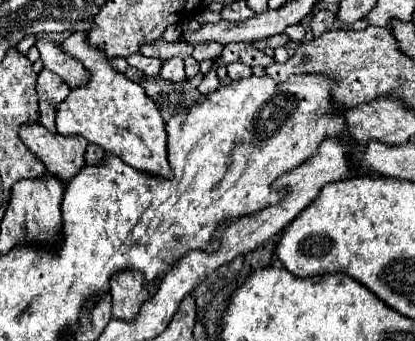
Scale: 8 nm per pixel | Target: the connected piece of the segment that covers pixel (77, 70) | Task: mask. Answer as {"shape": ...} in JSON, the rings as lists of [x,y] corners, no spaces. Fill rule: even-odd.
{"shape":[[[37,39],[35,47],[41,53],[41,61],[45,69],[57,73],[71,89],[85,83],[85,79],[89,77],[85,75],[85,69],[81,67],[81,63],[61,49],[61,43],[55,43],[49,39]]]}

